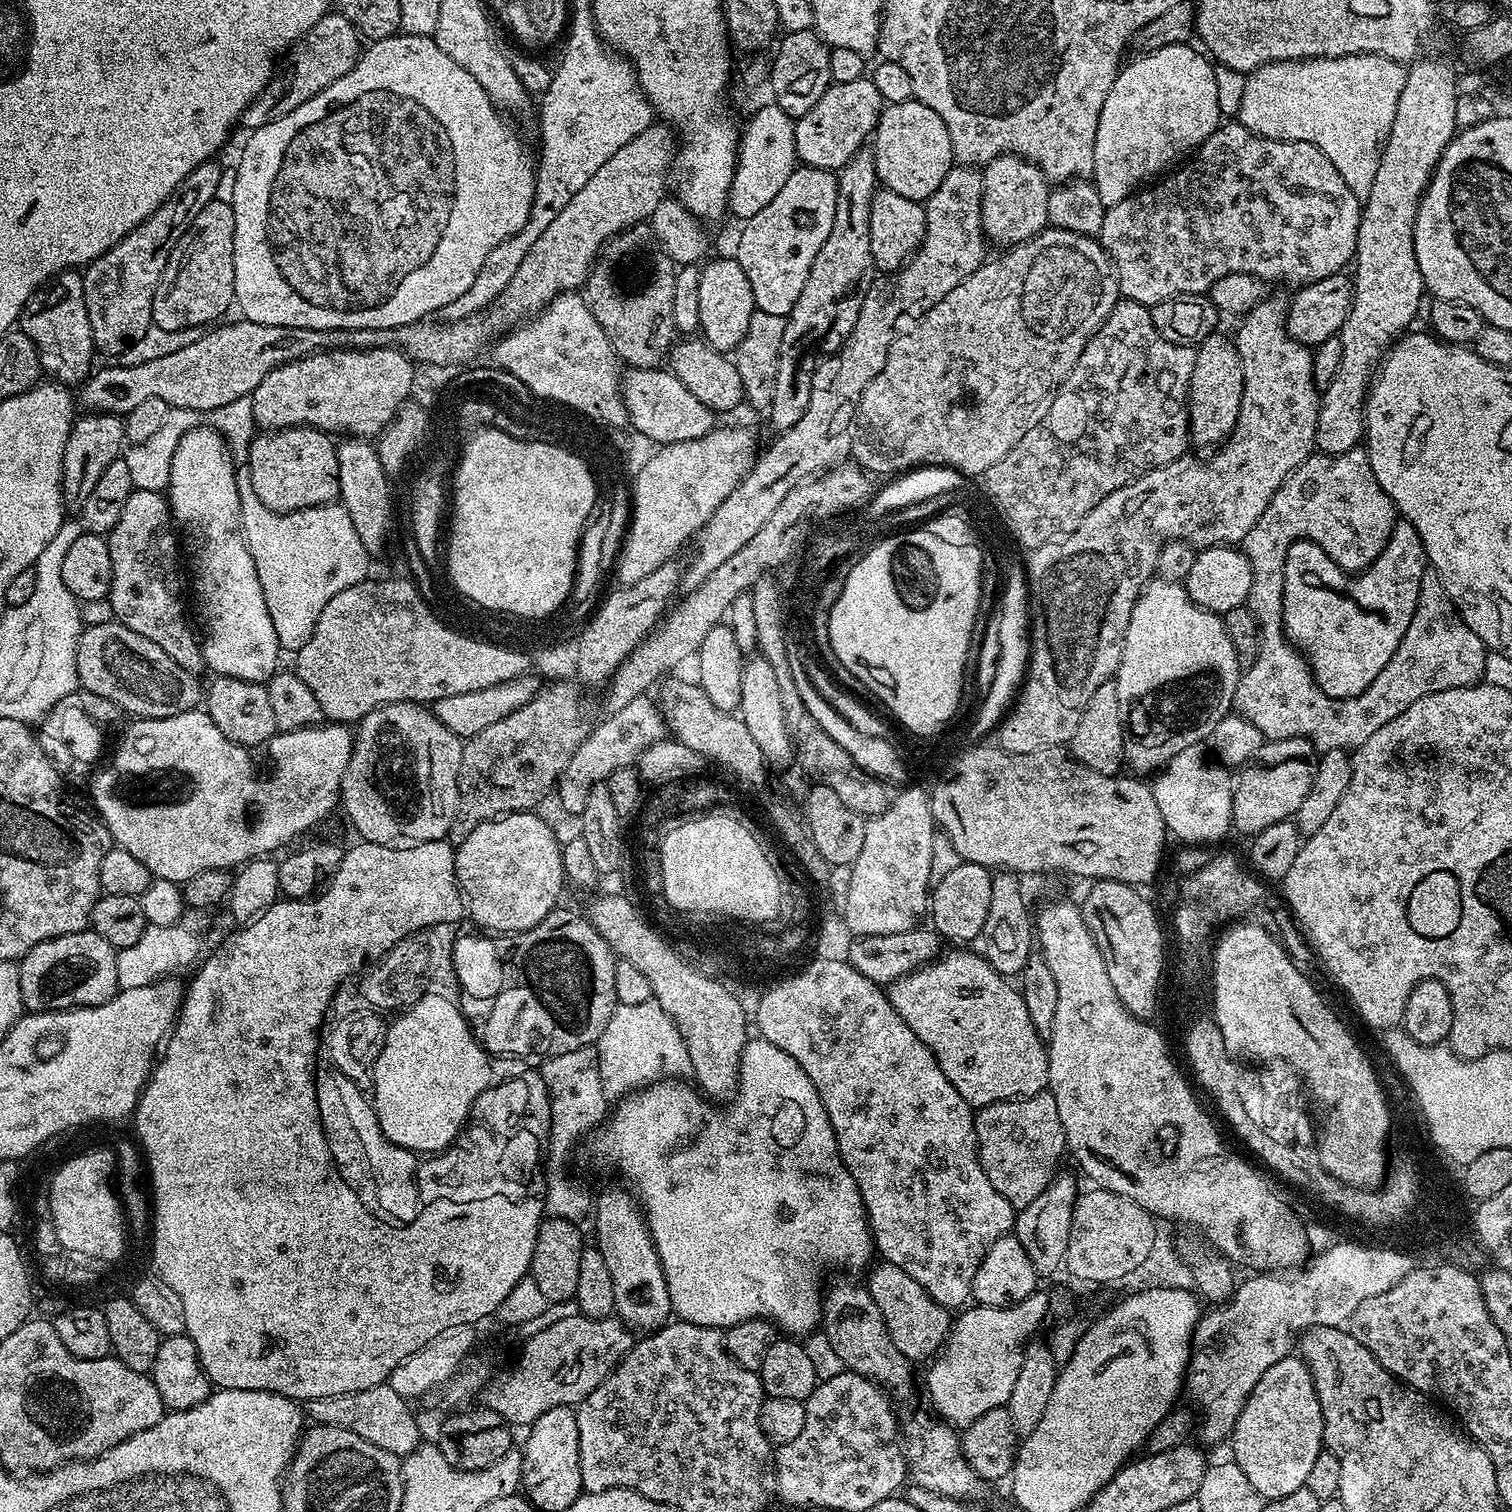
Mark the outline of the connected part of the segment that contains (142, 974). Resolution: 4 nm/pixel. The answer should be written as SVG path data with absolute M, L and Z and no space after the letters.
M188 908L178 918L178 922L170 922L170 926L149 924L145 928L142 938L138 938L138 942L134 942L134 946L126 946L117 951L116 961L118 962L120 988L150 986L173 974L180 974L176 972L182 971L183 968L191 969L205 951L204 935L208 932L208 915L209 913L205 909Z

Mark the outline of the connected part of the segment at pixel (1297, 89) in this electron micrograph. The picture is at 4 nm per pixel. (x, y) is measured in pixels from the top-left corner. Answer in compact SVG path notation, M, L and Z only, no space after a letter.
M1321 56L1318 60L1262 64L1245 79L1238 120L1268 140L1297 140L1318 146L1362 202L1374 186L1380 150L1390 134L1407 77L1408 68L1386 56Z

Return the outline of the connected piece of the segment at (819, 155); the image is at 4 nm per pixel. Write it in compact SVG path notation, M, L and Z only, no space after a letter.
M870 78L858 82L842 82L829 84L828 88L795 121L796 155L801 165L809 168L827 168L839 170L844 167L859 148L865 147L864 140L876 131L880 113L885 107L884 99L878 94L874 82Z

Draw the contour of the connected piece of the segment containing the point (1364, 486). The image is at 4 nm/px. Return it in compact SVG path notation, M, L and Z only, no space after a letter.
M1357 446L1337 456L1323 454L1308 456L1306 462L1302 462L1289 474L1286 482L1278 486L1274 498L1270 498L1270 506L1262 510L1262 518L1258 518L1254 530L1246 534L1246 538L1242 541L1242 551L1252 567L1252 585L1246 606L1252 611L1252 617L1255 618L1260 631L1260 652L1251 657L1252 665L1249 668L1247 665L1243 669L1236 687L1234 708L1239 715L1254 722L1258 730L1262 730L1265 741L1305 736L1320 750L1330 748L1355 750L1362 742L1366 742L1366 738L1370 738L1370 734L1374 734L1374 730L1382 730L1386 722L1398 718L1398 714L1402 714L1402 710L1418 702L1418 698L1451 688L1468 688L1484 680L1487 651L1482 638L1478 638L1478 634L1474 634L1474 630L1466 626L1454 602L1446 594L1442 582L1431 570L1425 572L1422 578L1420 601L1414 610L1410 630L1406 630L1398 650L1394 650L1394 658L1386 662L1386 670L1382 670L1382 674L1378 674L1378 678L1374 678L1374 682L1370 682L1370 686L1362 694L1354 698L1336 700L1332 696L1326 696L1324 691L1317 686L1316 679L1312 677L1311 667L1288 668L1289 645L1286 643L1282 622L1286 550L1290 550L1290 546L1296 540L1309 540L1322 546L1322 550L1326 550L1326 554L1334 558L1334 562L1344 572L1355 574L1363 568L1369 568L1374 558L1382 554L1397 519L1398 513L1391 498L1380 489L1378 478L1374 478L1374 470L1370 470L1370 458L1367 451Z

